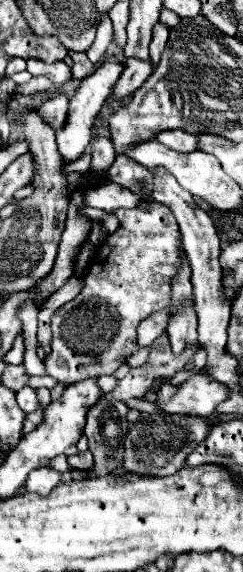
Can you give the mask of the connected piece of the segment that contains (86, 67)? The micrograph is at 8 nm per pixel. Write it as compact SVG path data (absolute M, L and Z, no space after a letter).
M68 52L70 58L74 60L74 70L72 70L72 80L82 82L86 76L94 72L94 64L88 60L86 52Z

